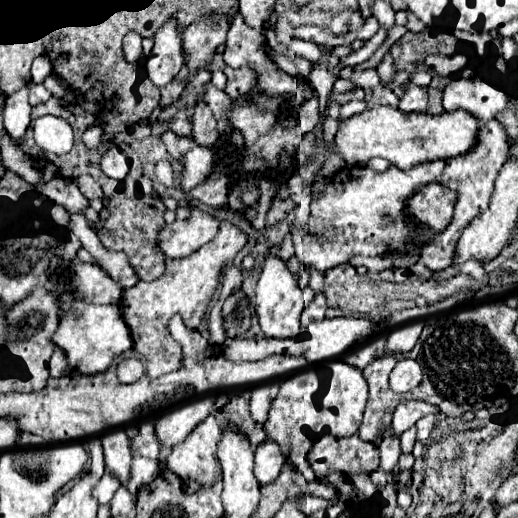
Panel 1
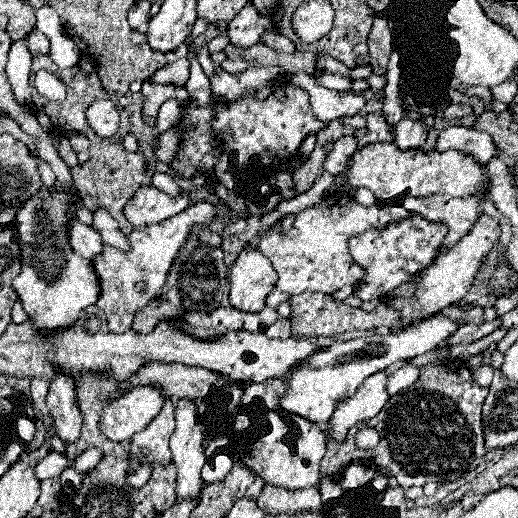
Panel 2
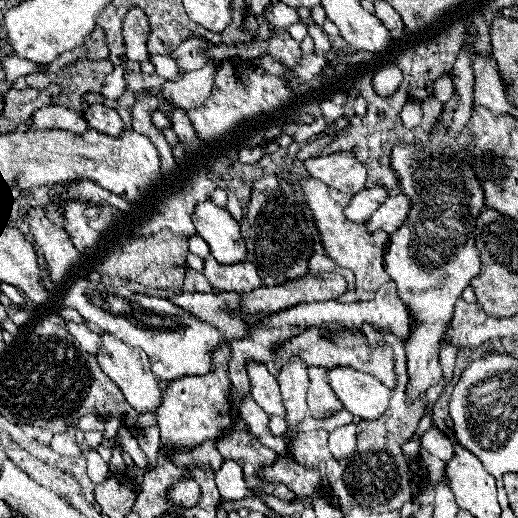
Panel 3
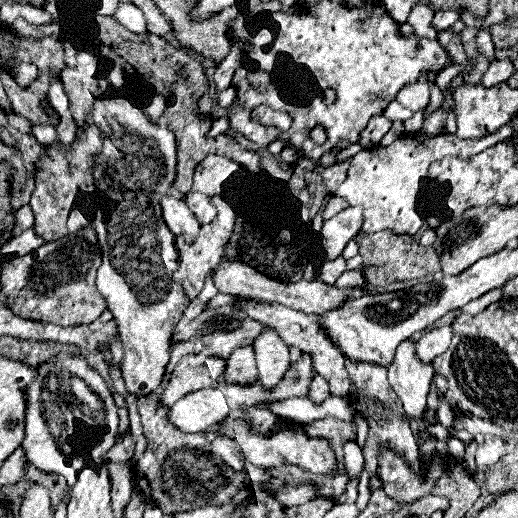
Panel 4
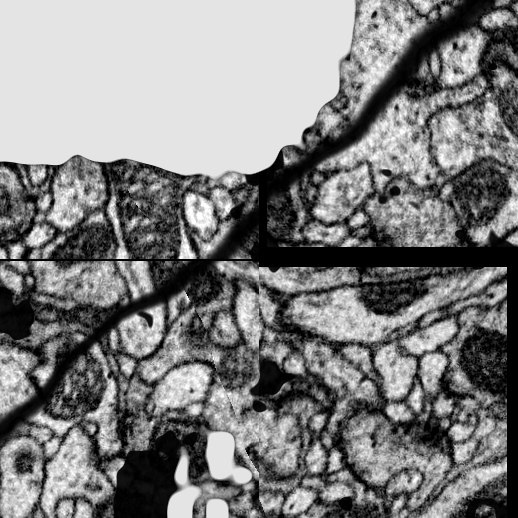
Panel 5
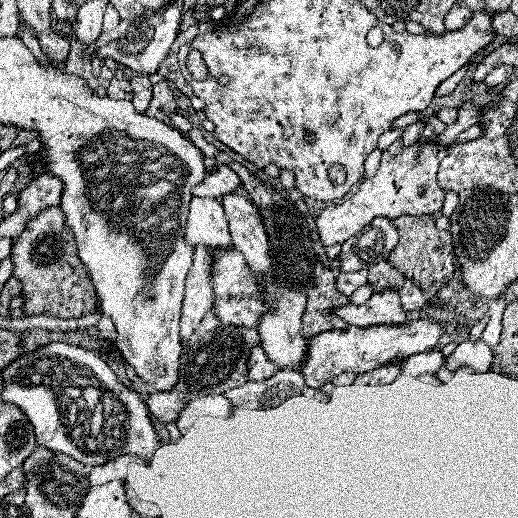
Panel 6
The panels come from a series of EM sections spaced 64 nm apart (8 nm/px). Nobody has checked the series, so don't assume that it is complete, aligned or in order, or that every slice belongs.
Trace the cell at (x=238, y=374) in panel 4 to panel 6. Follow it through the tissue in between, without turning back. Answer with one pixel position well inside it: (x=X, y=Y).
(x=261, y=370)

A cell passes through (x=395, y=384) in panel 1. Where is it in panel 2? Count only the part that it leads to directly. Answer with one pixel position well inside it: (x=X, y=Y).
(x=368, y=438)

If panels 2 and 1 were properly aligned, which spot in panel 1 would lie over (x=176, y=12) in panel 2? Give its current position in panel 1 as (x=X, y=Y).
(x=166, y=40)

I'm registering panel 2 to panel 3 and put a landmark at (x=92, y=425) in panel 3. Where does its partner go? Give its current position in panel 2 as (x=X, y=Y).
(x=382, y=472)

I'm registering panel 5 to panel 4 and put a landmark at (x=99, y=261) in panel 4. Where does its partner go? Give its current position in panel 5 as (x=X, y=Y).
(x=117, y=250)

